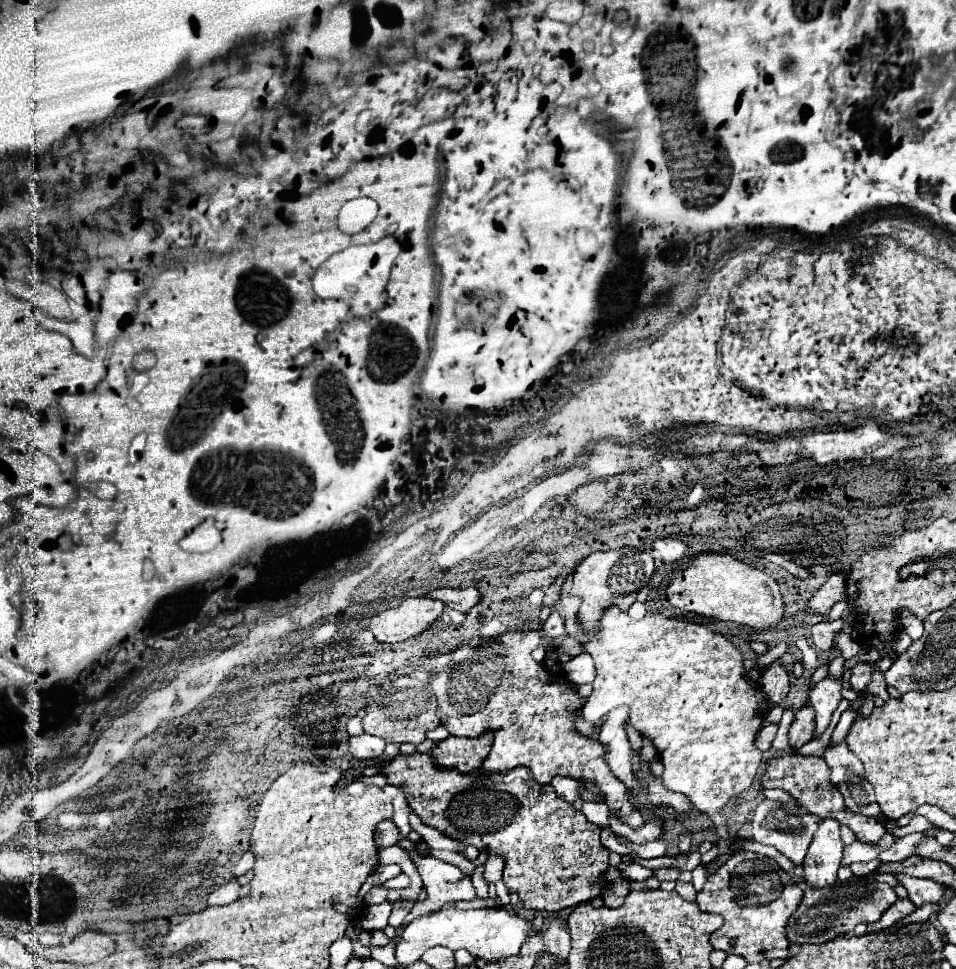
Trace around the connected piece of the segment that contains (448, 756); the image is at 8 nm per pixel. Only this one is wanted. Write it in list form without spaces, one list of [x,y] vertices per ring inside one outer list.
[[[485,731],[475,739],[465,737],[447,737],[439,745],[433,747],[433,757],[441,767],[453,767],[461,773],[477,771],[487,759],[493,745],[493,731]]]

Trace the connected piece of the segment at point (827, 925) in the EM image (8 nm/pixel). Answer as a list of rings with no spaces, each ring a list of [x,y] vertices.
[[[869,877],[869,897],[861,897],[861,881],[837,881],[831,887],[825,889],[807,889],[803,893],[803,901],[799,903],[797,911],[787,923],[787,937],[791,943],[813,943],[821,945],[837,935],[849,933],[855,929],[857,923],[877,923],[881,915],[897,901],[897,893],[887,883],[877,883]]]

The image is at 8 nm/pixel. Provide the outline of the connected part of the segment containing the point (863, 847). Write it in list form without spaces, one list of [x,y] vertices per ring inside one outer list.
[[[887,833],[881,841],[869,845],[869,843],[863,843],[863,841],[855,841],[851,845],[845,847],[845,857],[843,857],[843,865],[851,865],[855,861],[871,861],[871,859],[877,859],[881,851],[889,849],[893,843],[897,841],[897,837],[893,833]]]

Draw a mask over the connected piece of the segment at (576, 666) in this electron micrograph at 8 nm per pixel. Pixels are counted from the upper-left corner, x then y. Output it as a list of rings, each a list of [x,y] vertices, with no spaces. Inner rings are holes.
[[[585,651],[574,656],[563,668],[567,679],[576,685],[592,683],[596,676],[593,659]]]

